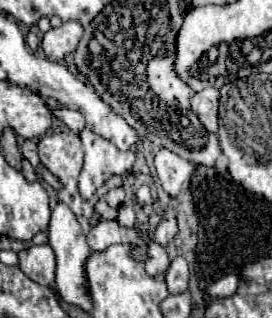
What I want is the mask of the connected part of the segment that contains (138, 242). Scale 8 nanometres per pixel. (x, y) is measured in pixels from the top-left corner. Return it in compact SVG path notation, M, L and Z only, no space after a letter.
M101 220L89 232L89 248L93 252L103 252L111 244L131 244L133 246L131 256L137 262L145 262L149 258L147 244L145 244L145 240L137 228L125 228L117 220L113 220L113 222Z

